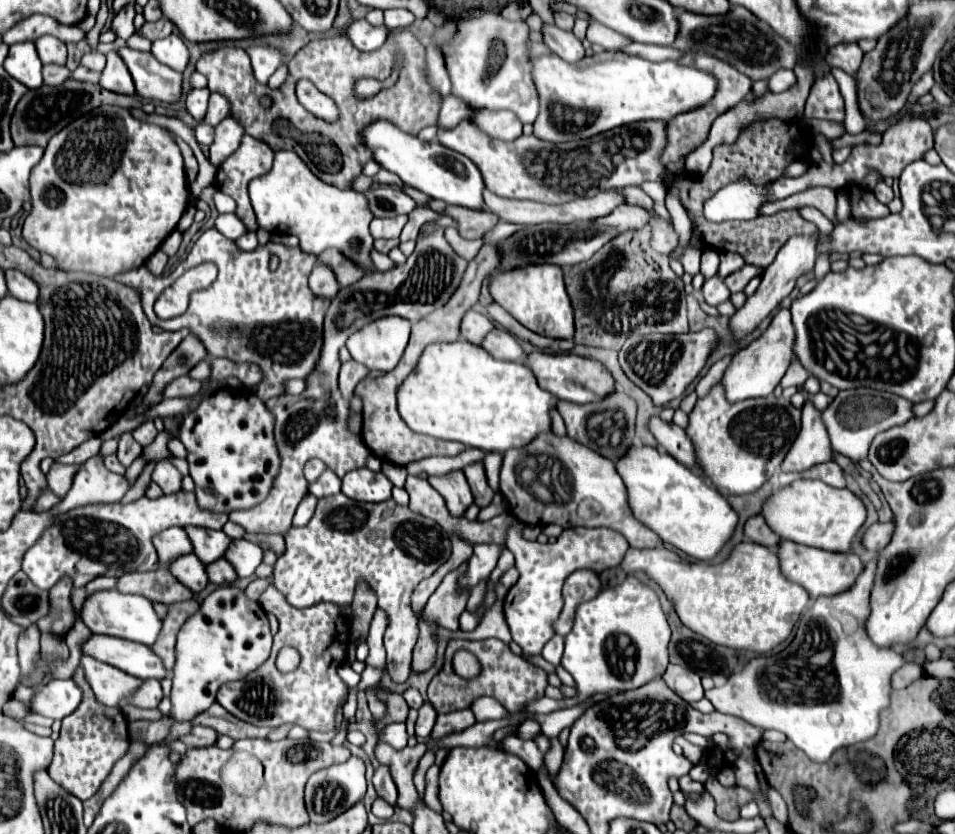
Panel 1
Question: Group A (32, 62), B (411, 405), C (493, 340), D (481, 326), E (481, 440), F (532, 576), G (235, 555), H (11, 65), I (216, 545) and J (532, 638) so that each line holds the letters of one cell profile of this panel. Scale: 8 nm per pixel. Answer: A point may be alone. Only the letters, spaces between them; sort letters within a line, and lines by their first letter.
A H
B E
C
D
F J
G
I

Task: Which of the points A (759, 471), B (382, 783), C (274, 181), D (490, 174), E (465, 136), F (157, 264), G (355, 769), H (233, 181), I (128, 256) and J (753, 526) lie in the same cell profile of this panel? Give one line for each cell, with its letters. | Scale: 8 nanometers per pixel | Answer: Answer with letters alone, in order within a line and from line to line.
A
B
C
D E
F
G
H
I
J

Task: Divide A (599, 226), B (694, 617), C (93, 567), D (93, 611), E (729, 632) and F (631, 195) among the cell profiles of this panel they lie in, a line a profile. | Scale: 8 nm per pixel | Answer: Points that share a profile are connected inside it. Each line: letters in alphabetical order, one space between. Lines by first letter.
A
B E
C
D
F

